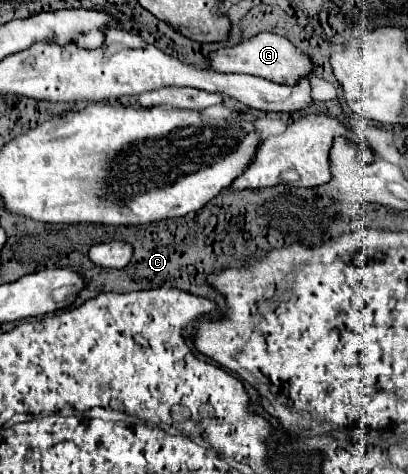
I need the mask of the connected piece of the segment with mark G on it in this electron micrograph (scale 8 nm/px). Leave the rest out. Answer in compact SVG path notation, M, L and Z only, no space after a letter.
M261 33L235 47L221 47L213 51L211 69L223 71L223 73L247 73L247 75L269 79L273 83L281 83L281 85L297 85L301 79L309 79L315 65L309 59L309 55L297 51L289 39L281 35L273 35L273 33Z

